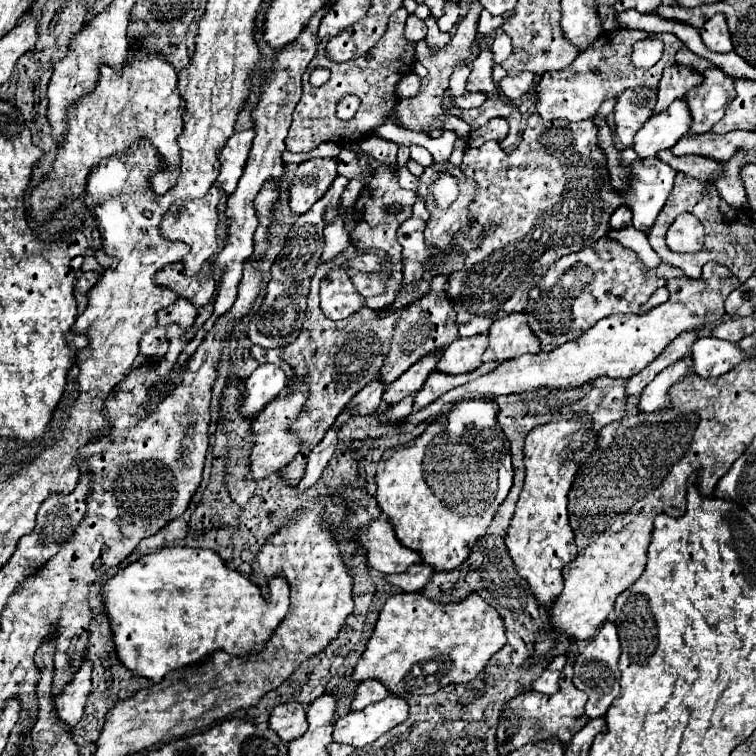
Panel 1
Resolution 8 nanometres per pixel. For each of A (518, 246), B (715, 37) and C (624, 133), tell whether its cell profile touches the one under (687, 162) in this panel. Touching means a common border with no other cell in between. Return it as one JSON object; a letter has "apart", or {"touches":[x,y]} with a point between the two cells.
{"A":{"touches":[667,164]},"B":"apart","C":"apart"}

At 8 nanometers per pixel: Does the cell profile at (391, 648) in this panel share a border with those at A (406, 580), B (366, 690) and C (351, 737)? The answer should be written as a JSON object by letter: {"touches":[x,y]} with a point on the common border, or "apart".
{"A":{"touches":[409,592]},"B":{"touches":[377,680]},"C":{"touches":[397,695]}}

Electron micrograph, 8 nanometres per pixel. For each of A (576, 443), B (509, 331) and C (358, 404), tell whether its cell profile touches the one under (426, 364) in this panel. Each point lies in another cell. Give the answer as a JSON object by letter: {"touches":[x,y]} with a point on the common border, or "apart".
{"A":"apart","B":"apart","C":{"touches":[382,395]}}

